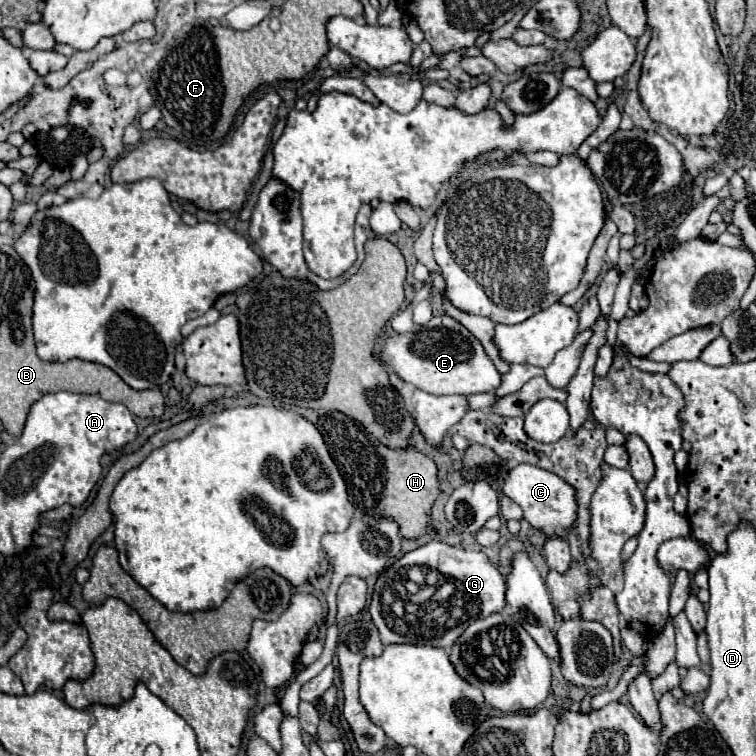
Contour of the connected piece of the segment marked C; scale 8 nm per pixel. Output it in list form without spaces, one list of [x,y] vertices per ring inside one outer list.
[[[533,464],[515,466],[505,480],[503,494],[517,502],[523,508],[525,520],[545,536],[565,538],[569,534],[569,528],[573,528],[573,524],[577,522],[577,490],[571,484],[565,484],[561,476],[545,472],[543,468],[537,468]]]

